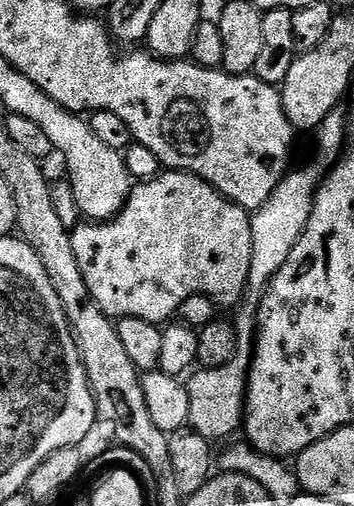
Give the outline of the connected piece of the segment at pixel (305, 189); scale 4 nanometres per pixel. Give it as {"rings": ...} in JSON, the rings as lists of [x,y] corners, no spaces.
{"rings":[[[305,166],[302,170],[290,169],[280,184],[271,192],[269,202],[256,210],[251,218],[251,272],[247,276],[245,297],[236,307],[237,318],[232,319],[237,333],[237,351],[235,356],[223,368],[214,370],[198,369],[188,379],[191,412],[189,426],[210,440],[229,438],[240,431],[245,417],[245,384],[247,371],[253,353],[253,344],[257,333],[257,309],[261,306],[261,298],[269,282],[283,264],[287,264],[287,256],[291,256],[291,248],[303,236],[307,228],[307,220],[311,216],[313,195],[323,177],[323,170],[317,166]]]}

